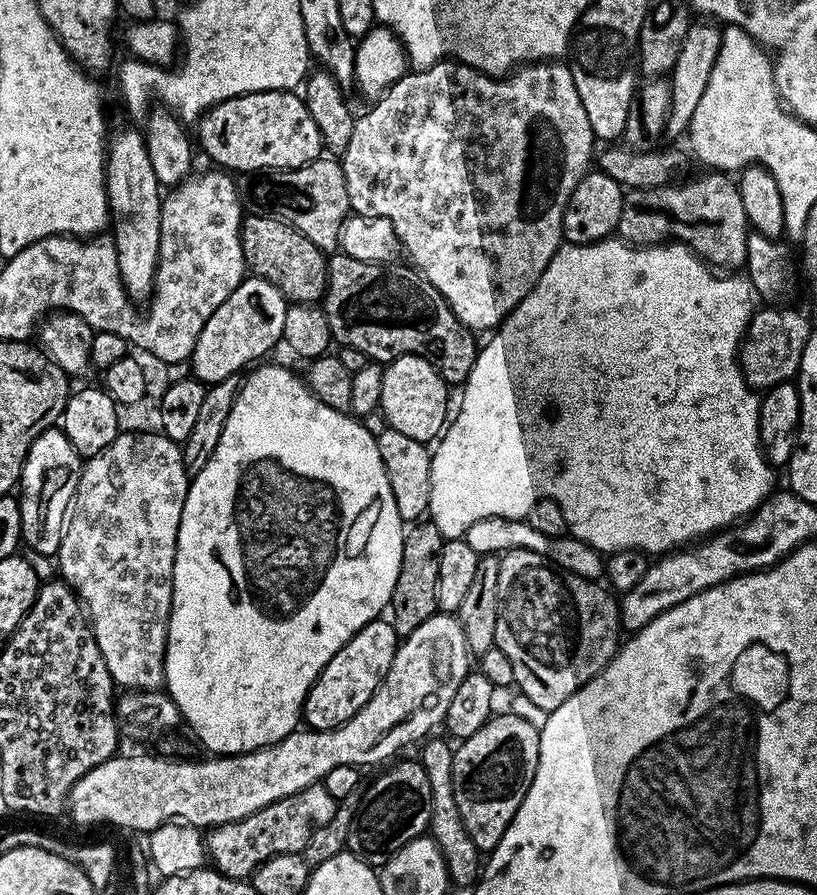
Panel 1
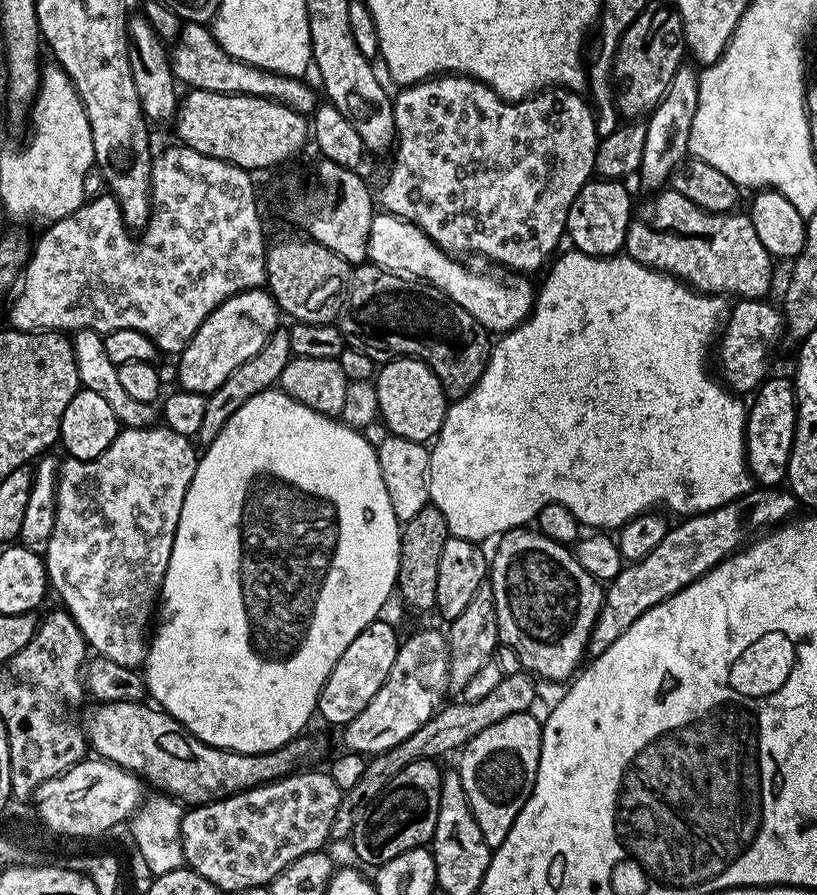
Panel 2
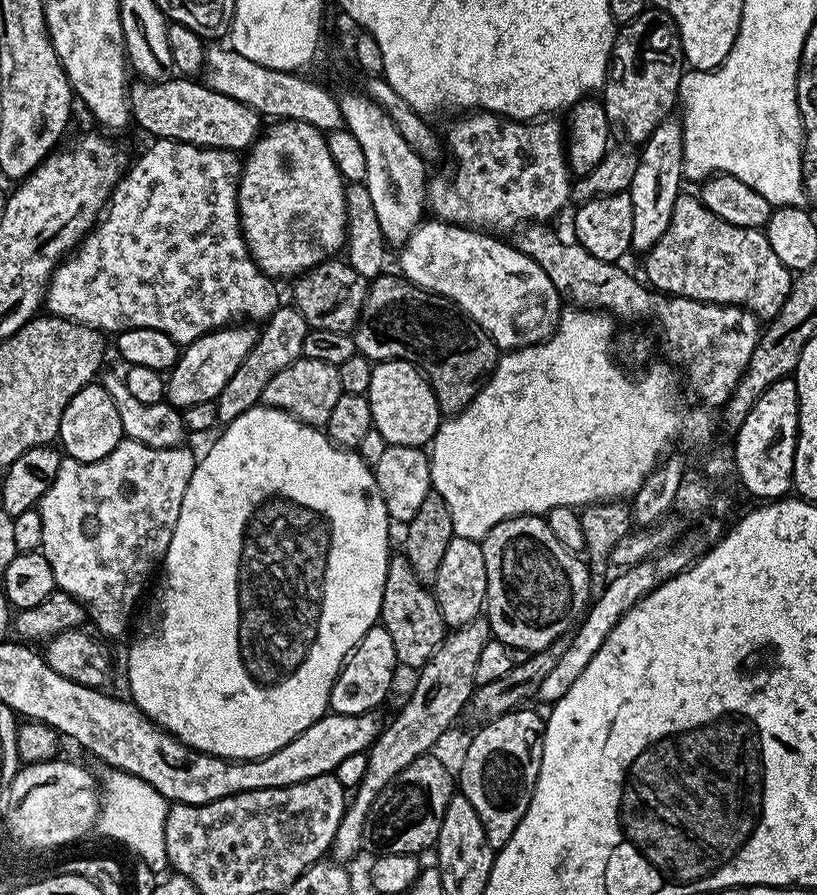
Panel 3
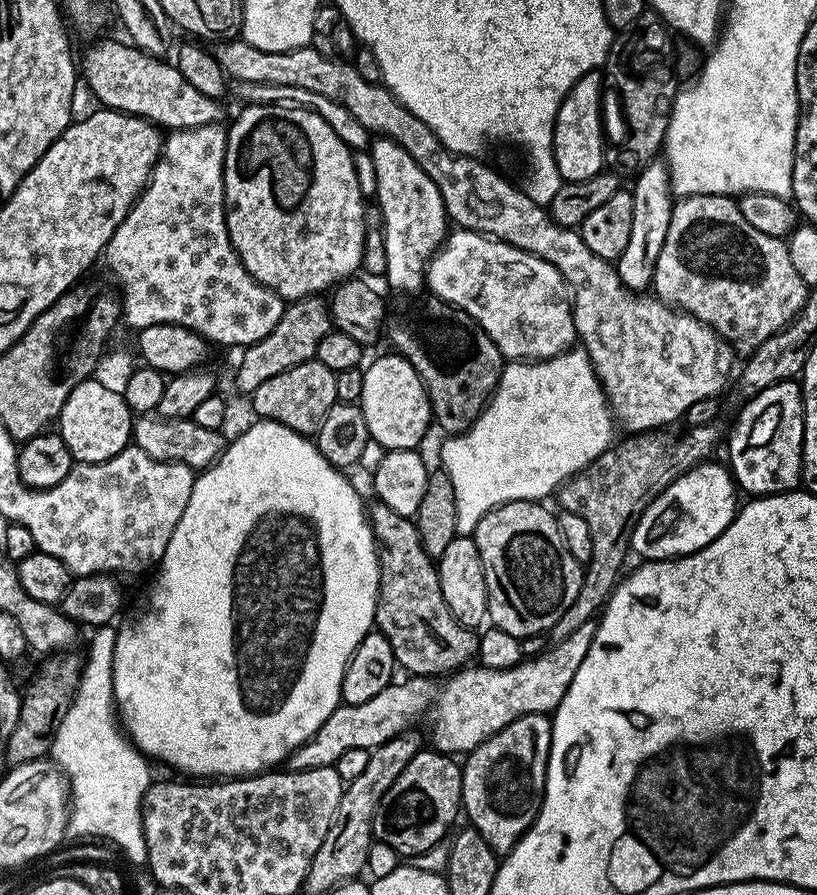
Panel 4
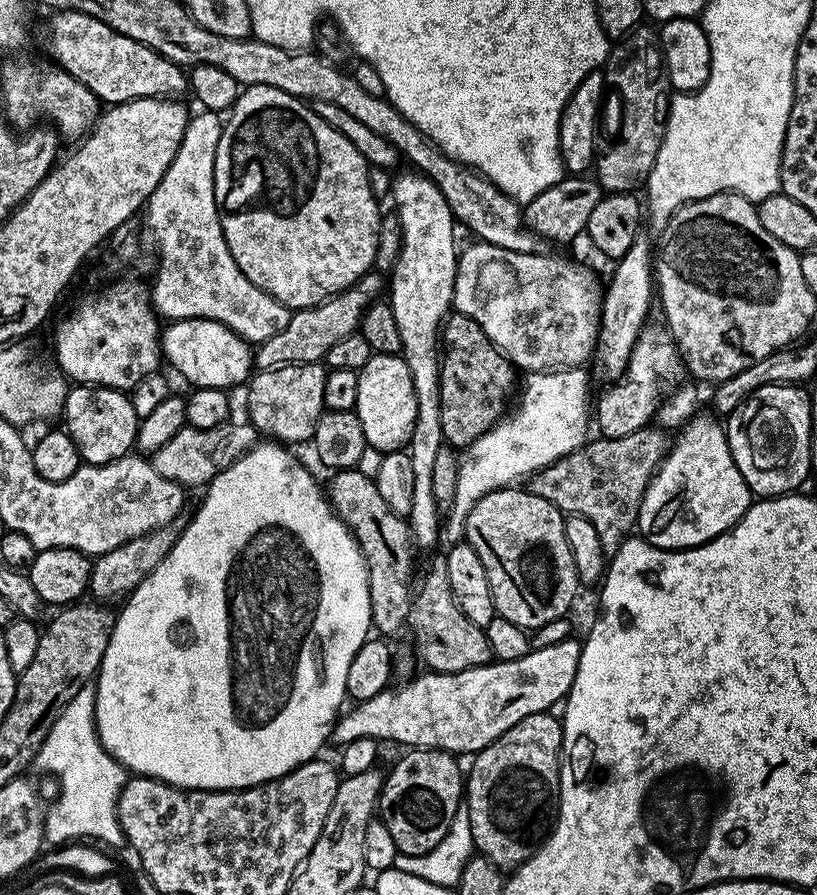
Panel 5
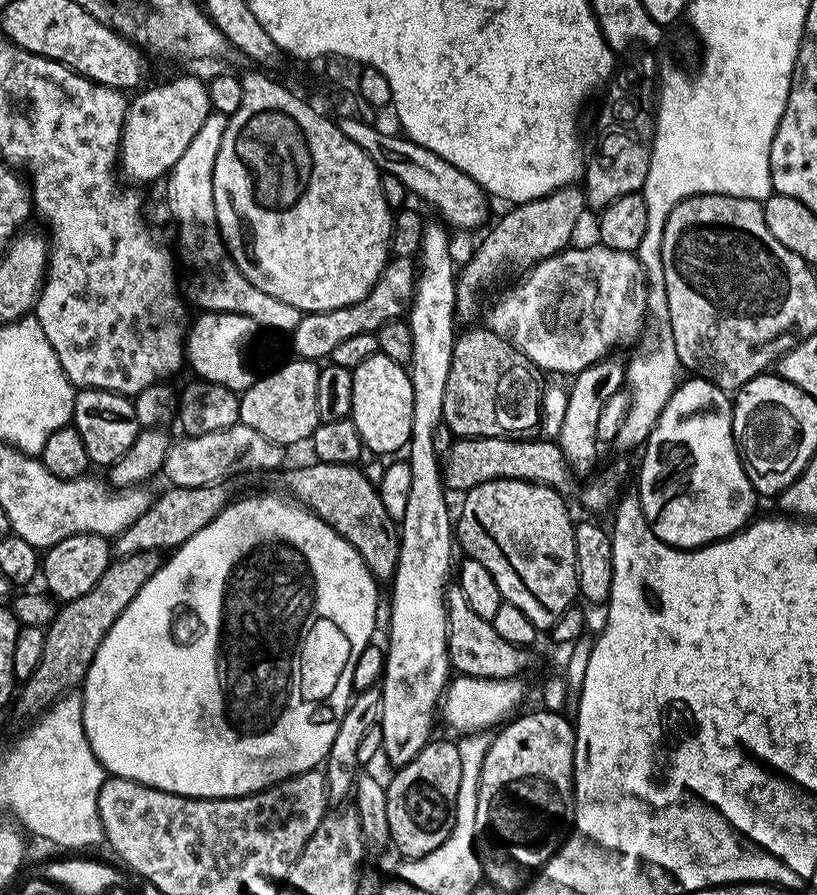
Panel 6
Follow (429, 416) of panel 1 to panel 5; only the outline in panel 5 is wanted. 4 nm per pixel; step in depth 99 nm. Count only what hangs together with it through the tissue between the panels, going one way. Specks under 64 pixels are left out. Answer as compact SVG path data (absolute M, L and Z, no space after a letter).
M373 354L359 374L358 402L354 410L362 422L369 449L377 448L380 454L407 449L414 430L414 418L418 418L418 402L414 398L414 382L403 355Z

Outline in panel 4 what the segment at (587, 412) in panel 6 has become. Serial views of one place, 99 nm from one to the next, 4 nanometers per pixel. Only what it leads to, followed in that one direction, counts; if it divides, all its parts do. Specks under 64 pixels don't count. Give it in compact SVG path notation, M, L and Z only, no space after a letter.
M660 158L651 160L647 166L635 173L634 180L636 180L636 185L631 185L630 188L634 202L634 218L630 221L630 242L626 242L626 250L622 250L619 260L615 261L615 266L618 278L622 278L622 282L627 288L644 290L651 285L652 275L658 262L658 254L662 254L662 242L666 242L666 230L670 230L674 193L672 183L670 183L668 165Z

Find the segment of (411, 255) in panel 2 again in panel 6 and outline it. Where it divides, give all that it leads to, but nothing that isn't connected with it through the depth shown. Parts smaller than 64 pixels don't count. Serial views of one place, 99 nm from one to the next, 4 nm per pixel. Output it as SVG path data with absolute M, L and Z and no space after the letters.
M599 242L593 244L593 248L569 246L558 255L533 264L523 273L524 280L518 281L501 300L494 301L488 312L487 327L511 340L515 348L522 350L522 354L526 354L526 358L530 358L541 373L575 374L586 370L586 366L609 355L615 344L639 341L645 331L648 289L639 260L633 253L610 250Z

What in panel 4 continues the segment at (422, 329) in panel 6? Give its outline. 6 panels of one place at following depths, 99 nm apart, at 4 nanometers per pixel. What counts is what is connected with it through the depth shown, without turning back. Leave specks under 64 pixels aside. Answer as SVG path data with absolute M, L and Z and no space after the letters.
M376 138L371 141L370 151L374 175L378 178L374 203L384 224L386 242L383 279L388 280L396 292L416 292L425 287L428 262L450 231L448 211L444 208L442 194L438 194L438 186L430 182L430 174L426 174L426 170L422 170L402 146L392 140Z

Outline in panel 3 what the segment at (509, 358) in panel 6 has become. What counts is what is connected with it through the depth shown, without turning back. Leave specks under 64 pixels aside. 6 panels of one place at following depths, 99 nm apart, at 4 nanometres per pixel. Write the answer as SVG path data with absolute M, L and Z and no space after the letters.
M381 274L369 283L366 302L362 302L360 320L354 329L357 353L373 362L393 359L417 365L434 390L441 413L448 418L457 416L459 412L466 410L468 403L475 398L496 368L496 343L486 330L482 330L482 326L478 326L478 322L471 320L445 296L428 292L399 275L388 275Z

